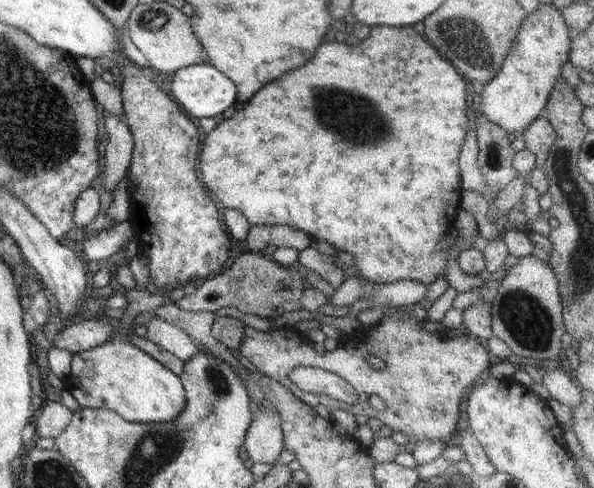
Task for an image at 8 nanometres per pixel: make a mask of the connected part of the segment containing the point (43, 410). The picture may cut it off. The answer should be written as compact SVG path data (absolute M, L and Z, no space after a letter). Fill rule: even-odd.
M44 400L38 413L33 416L35 436L56 438L69 423L71 414L61 403Z

